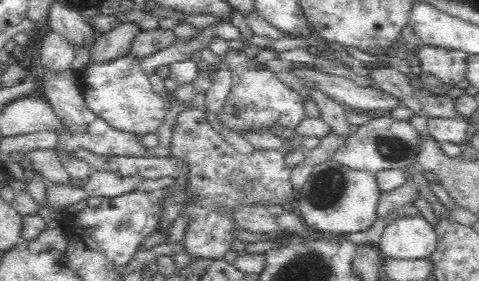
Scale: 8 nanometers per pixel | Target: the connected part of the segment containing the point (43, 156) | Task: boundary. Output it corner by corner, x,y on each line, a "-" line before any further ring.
54,148
25,152
24,159
33,163
33,170
39,172
43,179
68,186
83,183
71,177
71,174
62,167

